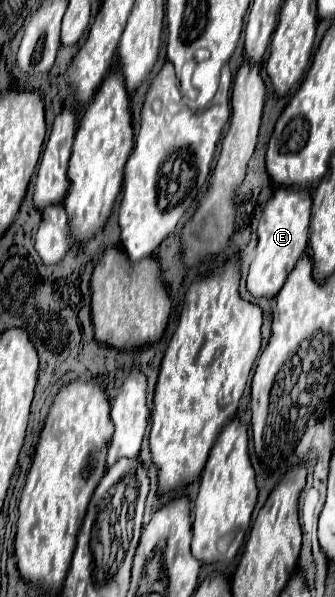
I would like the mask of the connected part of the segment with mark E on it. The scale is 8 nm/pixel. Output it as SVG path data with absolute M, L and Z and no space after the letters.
M277 187L273 197L265 203L257 225L257 237L259 237L257 253L247 275L247 291L253 297L271 299L279 293L287 275L293 269L293 263L297 263L297 259L307 247L309 213L311 213L311 193L301 187Z

